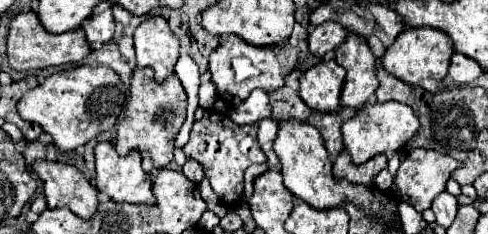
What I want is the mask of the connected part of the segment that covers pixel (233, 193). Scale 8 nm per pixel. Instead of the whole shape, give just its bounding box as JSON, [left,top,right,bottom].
[183,109,267,207]

